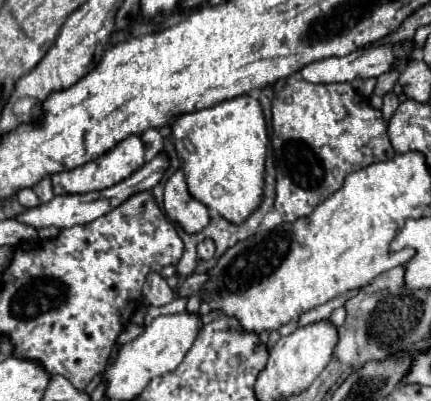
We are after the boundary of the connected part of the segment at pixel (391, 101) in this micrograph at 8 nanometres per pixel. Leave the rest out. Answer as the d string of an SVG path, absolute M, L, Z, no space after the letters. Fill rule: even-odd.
M388 92L388 94L383 97L382 114L384 114L386 122L392 118L394 110L398 108L398 104L400 104L400 100L398 100L398 96L396 96L394 92Z

